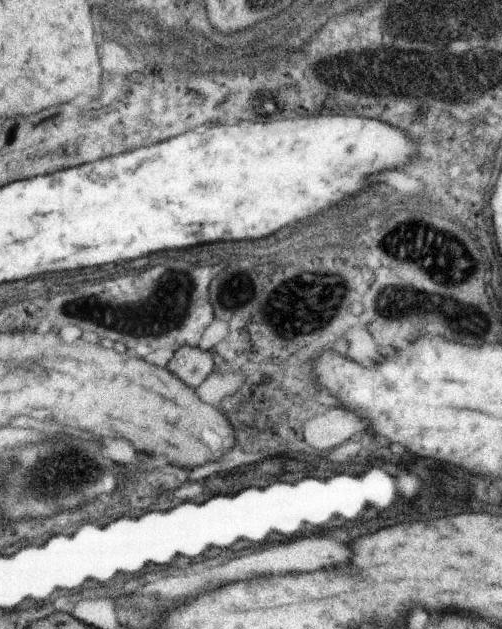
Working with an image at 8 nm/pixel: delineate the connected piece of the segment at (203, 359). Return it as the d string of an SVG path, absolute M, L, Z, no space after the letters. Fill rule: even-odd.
M185 345L174 352L167 368L173 376L179 376L179 380L183 380L185 384L197 388L215 368L215 355L215 351L204 351L198 347Z

